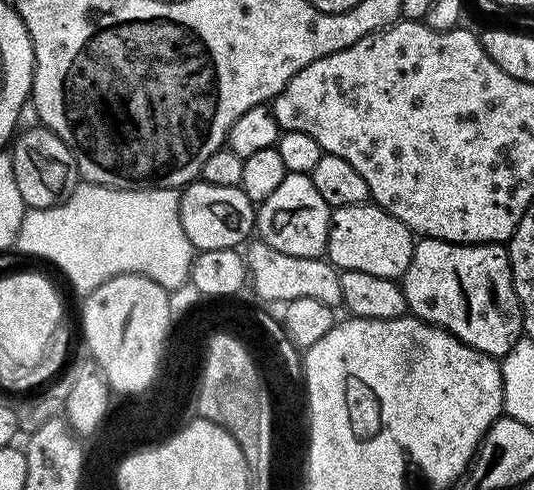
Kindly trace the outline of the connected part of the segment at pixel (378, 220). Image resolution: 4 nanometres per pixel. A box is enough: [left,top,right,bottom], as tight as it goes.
[327,203,415,280]

